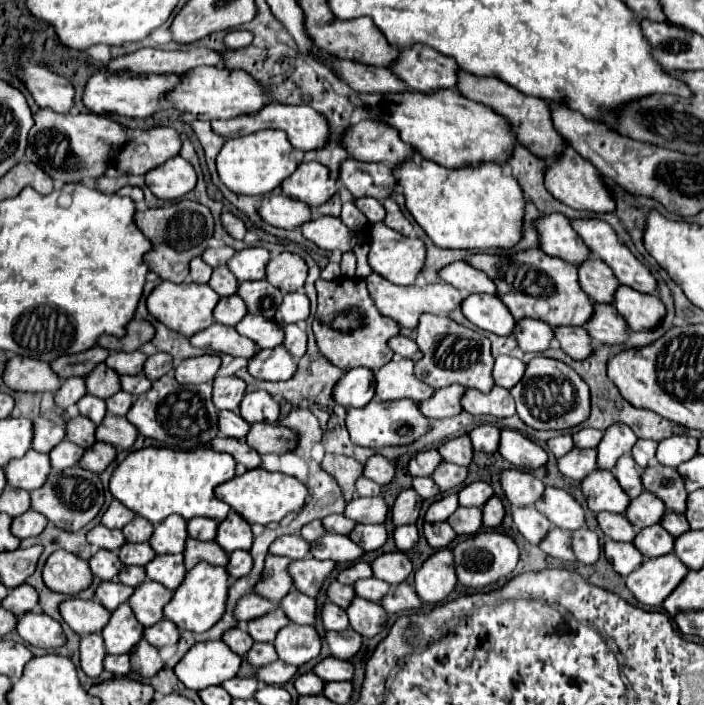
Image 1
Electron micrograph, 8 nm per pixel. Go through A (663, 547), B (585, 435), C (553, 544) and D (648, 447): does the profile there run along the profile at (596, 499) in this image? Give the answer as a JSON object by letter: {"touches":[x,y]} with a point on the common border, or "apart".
{"A":"apart","B":"apart","C":"apart","D":"apart"}

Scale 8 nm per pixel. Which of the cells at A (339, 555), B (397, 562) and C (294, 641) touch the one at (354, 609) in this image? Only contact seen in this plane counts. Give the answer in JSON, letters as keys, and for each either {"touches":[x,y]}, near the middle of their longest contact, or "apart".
{"A":"apart","B":"apart","C":"apart"}

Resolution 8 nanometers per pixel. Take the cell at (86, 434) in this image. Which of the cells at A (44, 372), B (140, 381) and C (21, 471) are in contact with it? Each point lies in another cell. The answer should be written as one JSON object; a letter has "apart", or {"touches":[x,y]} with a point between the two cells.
{"A":"apart","B":"apart","C":"apart"}

